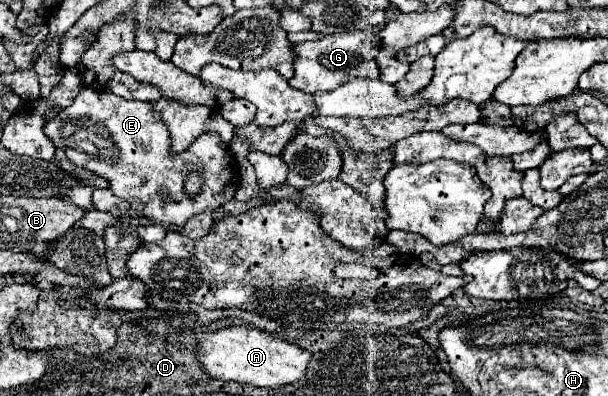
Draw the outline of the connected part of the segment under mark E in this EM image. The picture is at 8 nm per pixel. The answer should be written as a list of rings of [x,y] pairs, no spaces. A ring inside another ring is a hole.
[[[83,87],[75,101],[45,125],[45,135],[67,153],[73,165],[107,179],[117,197],[129,201],[137,213],[143,213],[153,223],[185,225],[207,207],[219,207],[233,199],[239,185],[235,157],[223,145],[219,133],[199,135],[183,153],[171,155],[169,131],[153,105],[127,101],[109,91],[97,93]],[[191,171],[199,171],[203,177],[203,189],[195,201],[183,191]]]

